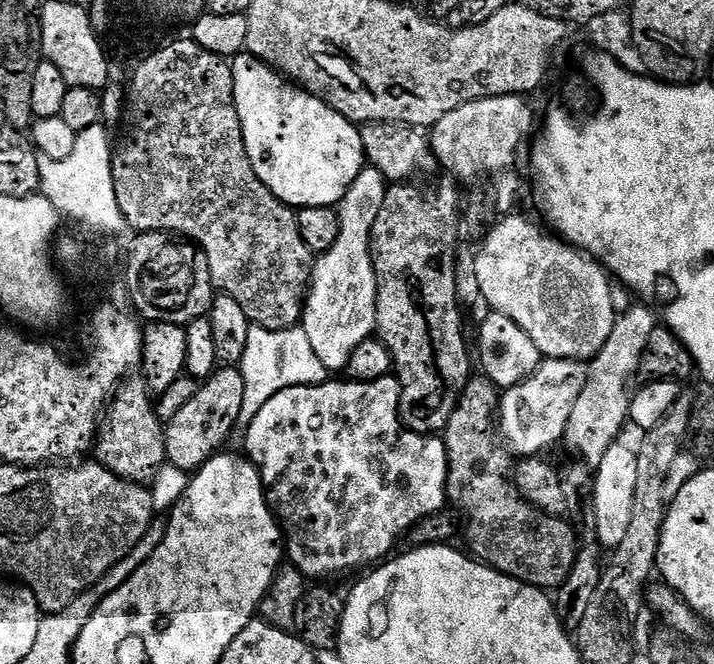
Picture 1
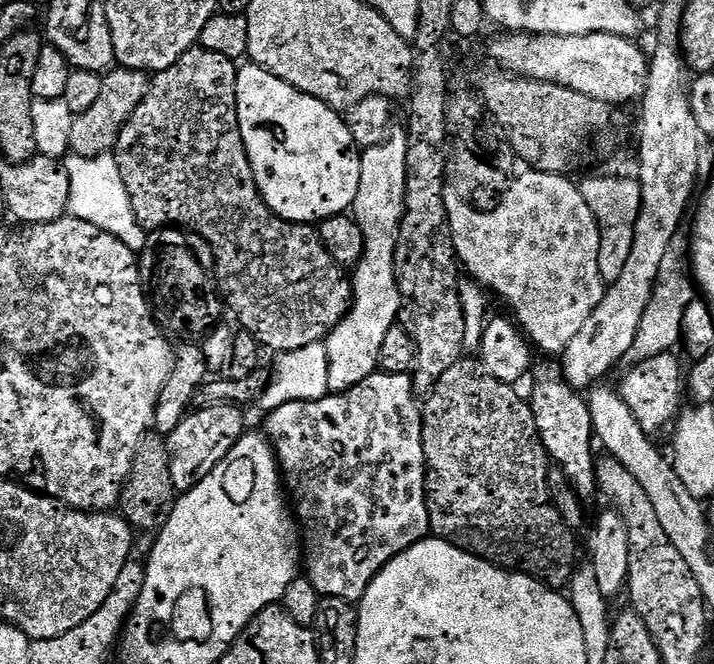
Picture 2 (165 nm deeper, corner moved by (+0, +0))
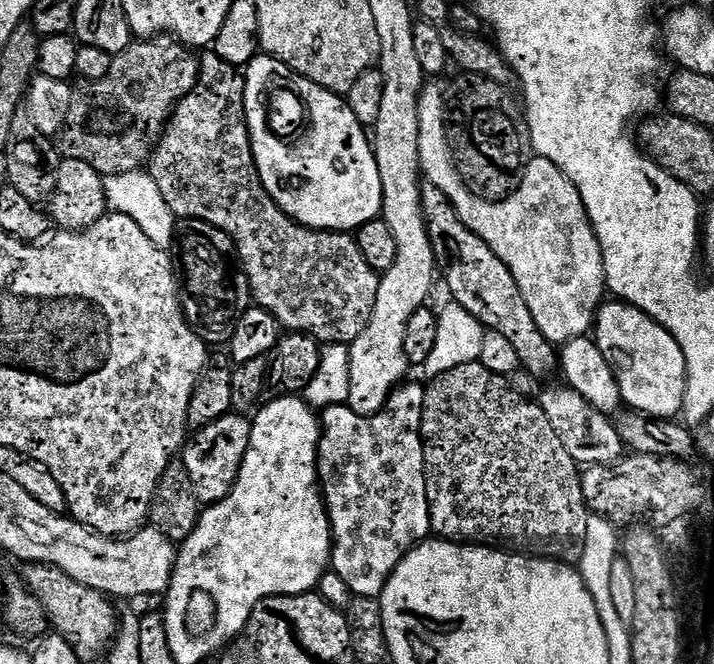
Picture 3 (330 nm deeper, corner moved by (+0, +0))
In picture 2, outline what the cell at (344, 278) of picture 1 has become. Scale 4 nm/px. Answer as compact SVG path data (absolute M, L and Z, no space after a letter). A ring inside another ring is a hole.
M393 127L379 144L363 149L360 156L360 181L354 205L354 219L364 231L364 253L355 265L356 276L352 281L352 307L344 320L328 335L328 387L333 393L348 392L358 382L370 378L380 363L382 341L391 328L397 327L396 315L401 315L400 291L396 285L396 239L400 233L400 223L404 217L404 199L408 189L408 134L403 127Z

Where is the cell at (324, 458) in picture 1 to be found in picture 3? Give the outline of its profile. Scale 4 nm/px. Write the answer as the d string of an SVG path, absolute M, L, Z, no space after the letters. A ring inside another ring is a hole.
M401 383L388 396L384 408L375 412L373 416L359 416L353 408L347 404L335 404L333 408L323 409L322 427L320 430L320 449L316 452L316 475L318 487L322 493L324 507L328 514L328 523L332 526L332 559L331 571L342 574L342 582L350 586L353 597L370 596L379 597L384 591L386 582L392 576L392 571L404 561L405 556L416 547L417 544L429 539L432 532L432 519L428 509L428 483L424 473L424 439L420 437L420 423L424 413L424 389L425 385Z

